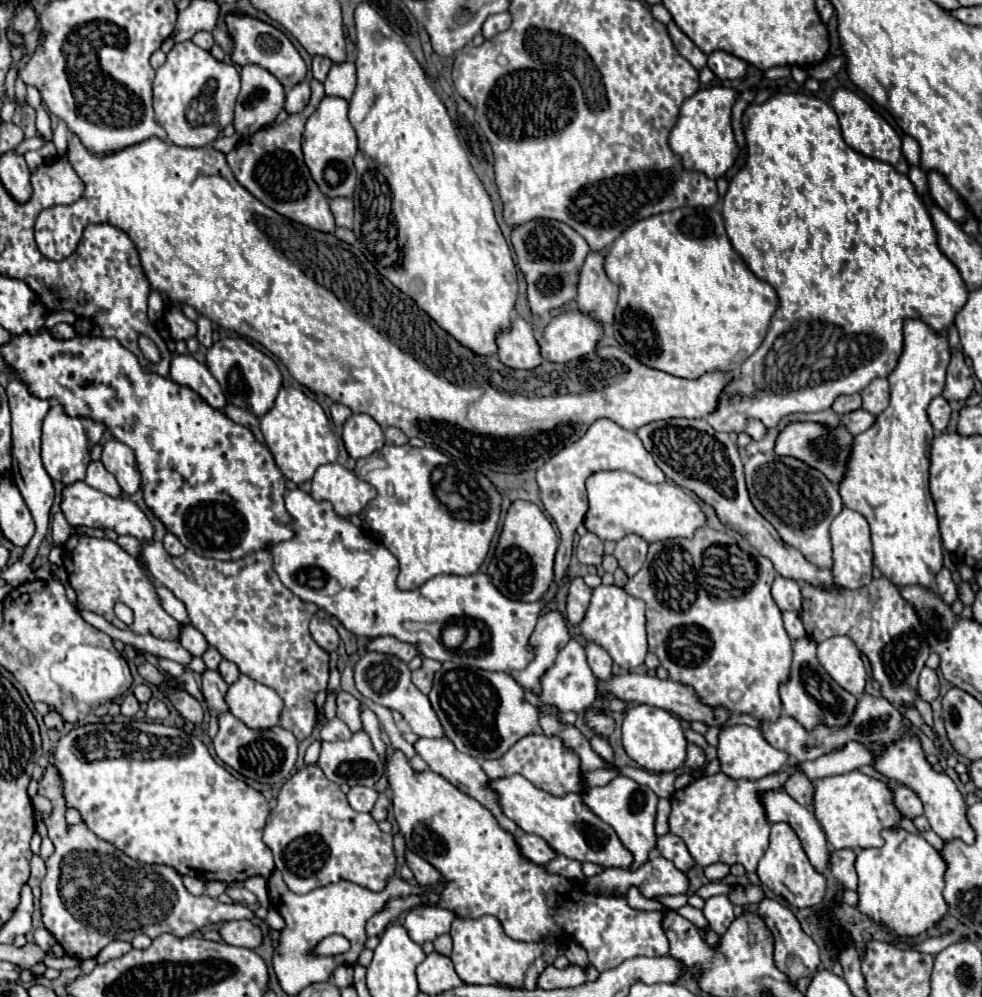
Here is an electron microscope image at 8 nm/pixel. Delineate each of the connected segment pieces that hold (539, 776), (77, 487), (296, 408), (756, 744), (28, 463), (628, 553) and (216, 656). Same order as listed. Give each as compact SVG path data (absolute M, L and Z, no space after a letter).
M533 733L523 737L521 741L517 741L513 745L513 749L509 749L501 759L493 759L493 761L483 761L481 763L483 771L491 777L491 779L499 779L499 777L507 777L513 773L523 775L525 779L529 779L535 787L551 793L551 795L565 795L565 793L583 793L583 781L581 781L581 771L579 771L579 759L575 753L571 753L569 749L563 747L559 737L545 737L541 733Z
M75 481L61 491L61 511L69 525L85 525L85 527L99 527L99 529L113 529L117 535L131 535L137 539L151 539L153 537L153 525L145 517L145 513L127 499L113 499L93 487L89 487L85 481Z
M291 385L281 387L273 409L261 417L261 433L267 447L273 451L279 469L295 485L313 479L313 473L319 465L337 461L337 439L331 431L331 423L325 411L315 399L307 397L301 389Z
M733 725L733 727L723 727L719 733L719 745L717 745L717 759L721 763L721 771L731 777L731 779L761 779L767 775L773 775L781 771L781 767L787 763L789 755L785 751L779 751L771 747L759 729L747 727L747 725Z
M11 380L11 383L7 385L7 397L9 397L9 409L11 409L11 429L13 429L13 481L15 485L19 487L31 515L33 515L33 521L37 525L37 531L33 535L33 539L29 541L27 545L27 551L25 551L25 557L21 561L17 561L15 565L9 565L7 571L3 571L3 579L17 587L25 581L33 581L35 575L33 575L33 569L31 569L31 561L37 553L37 547L39 543L43 541L45 533L47 533L47 525L49 525L49 511L51 511L51 505L53 505L53 497L55 497L55 489L53 489L53 483L51 483L51 477L47 475L43 463L41 463L41 423L49 411L49 401L41 401L41 399L35 399L33 395L29 395L27 387L17 380Z
M627 535L623 537L617 545L615 545L615 559L619 561L619 567L631 577L635 575L641 565L645 563L645 557L647 557L647 543L637 537L637 535Z
M207 647L207 651L203 653L201 659L205 661L205 665L207 665L209 669L217 669L217 665L219 665L219 661L221 661L223 657L221 657L221 653L219 653L215 647Z

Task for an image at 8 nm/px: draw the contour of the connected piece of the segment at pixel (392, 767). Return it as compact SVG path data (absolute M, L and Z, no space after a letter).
M389 749L387 761L387 777L389 789L393 793L393 813L399 823L401 833L405 835L407 849L429 861L445 879L447 895L437 901L437 907L449 909L455 917L461 919L477 919L483 915L493 915L501 921L507 937L515 941L543 941L545 937L563 939L569 937L579 943L587 955L589 963L597 971L607 971L621 965L631 957L663 957L669 955L669 941L661 927L663 911L639 911L627 905L627 897L613 895L593 895L587 893L575 881L569 881L561 875L547 873L543 865L531 863L521 855L521 849L515 841L515 835L505 831L493 813L481 805L477 799L459 791L447 779L433 771L415 773L401 751Z

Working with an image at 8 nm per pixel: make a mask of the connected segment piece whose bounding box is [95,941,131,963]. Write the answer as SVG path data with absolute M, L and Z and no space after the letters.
M113 941L113 943L109 943L105 949L101 949L101 953L99 953L95 959L97 959L97 963L105 963L105 961L117 959L117 957L121 957L121 955L125 955L125 953L129 953L129 951L131 951L131 943Z

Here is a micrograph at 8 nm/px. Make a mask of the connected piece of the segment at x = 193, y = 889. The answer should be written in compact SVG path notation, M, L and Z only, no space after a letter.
M183 875L183 883L185 883L187 891L189 891L189 893L193 893L193 895L203 895L203 893L205 893L205 885L203 885L203 881L201 881L199 877Z

